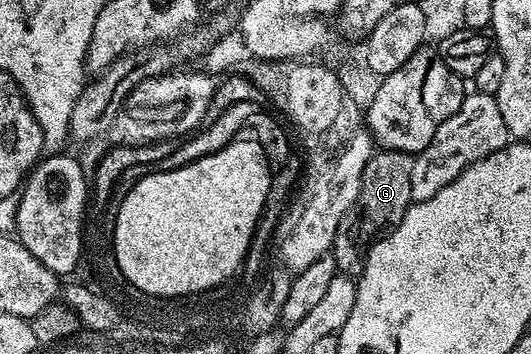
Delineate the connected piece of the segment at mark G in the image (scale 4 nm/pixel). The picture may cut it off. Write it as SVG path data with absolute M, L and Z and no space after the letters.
M376 149L375 154L365 164L361 180L361 192L357 200L343 214L341 224L337 224L337 236L331 245L331 255L335 258L336 271L348 276L358 276L367 263L367 253L376 241L397 228L407 209L413 205L411 200L411 177L415 155L400 150Z

